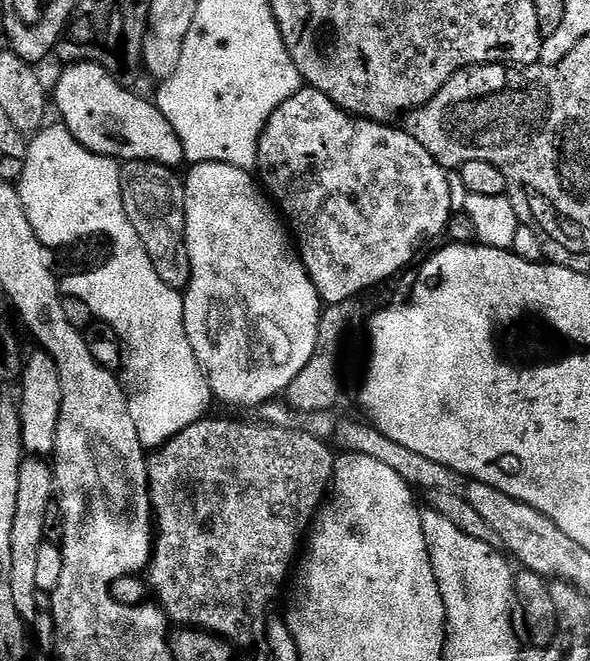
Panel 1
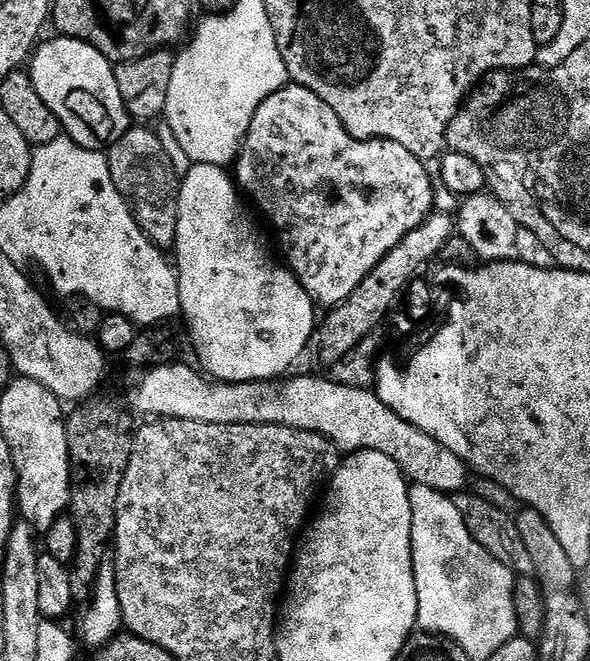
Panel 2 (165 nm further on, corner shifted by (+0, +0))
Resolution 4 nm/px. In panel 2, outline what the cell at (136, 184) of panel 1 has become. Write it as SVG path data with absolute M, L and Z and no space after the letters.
M134 126L126 135L117 142L114 147L107 149L108 165L110 166L110 178L114 178L114 186L118 194L128 203L128 209L132 211L134 222L142 230L147 240L161 250L172 250L176 247L176 234L178 232L178 202L180 201L181 177L176 176L176 168L164 149L164 144L151 132L151 127Z

